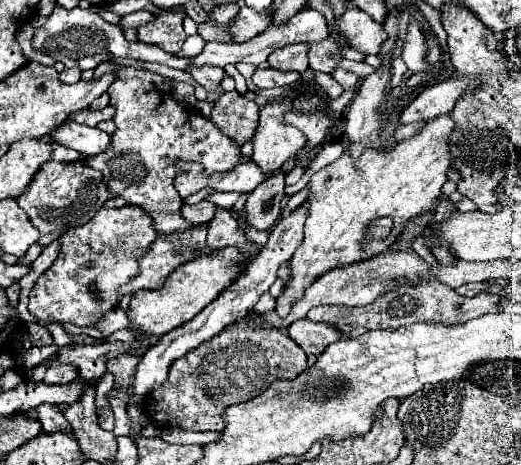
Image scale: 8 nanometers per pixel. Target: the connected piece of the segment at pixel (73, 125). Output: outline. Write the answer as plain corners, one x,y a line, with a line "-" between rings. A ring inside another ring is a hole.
66,121
62,123
54,133
52,139
60,145
66,145
70,149
80,151
82,155
96,155
102,153
108,143
110,143
110,135
96,129
96,127
88,127
76,121

